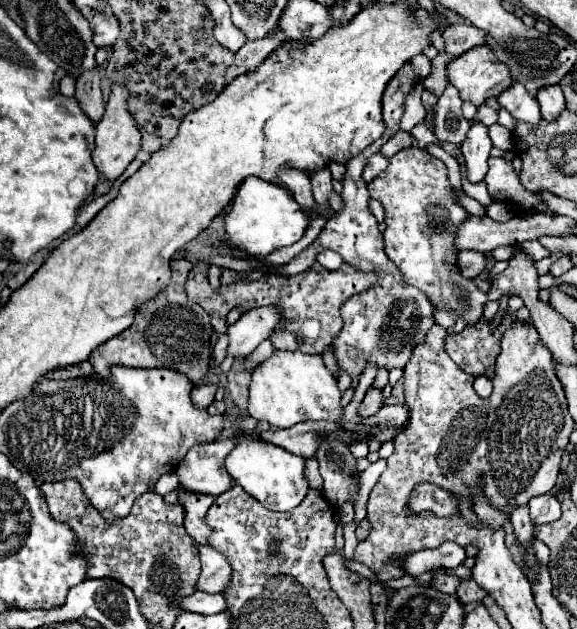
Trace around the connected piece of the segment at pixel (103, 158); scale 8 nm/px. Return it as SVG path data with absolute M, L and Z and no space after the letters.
M114 85L108 105L106 105L106 113L96 125L96 147L92 151L92 161L96 163L100 177L106 181L116 181L126 171L126 167L132 163L132 159L136 157L140 149L142 135L140 135L140 129L136 127L136 121L130 119L128 115L126 99L128 99L128 91L124 91L124 87Z

